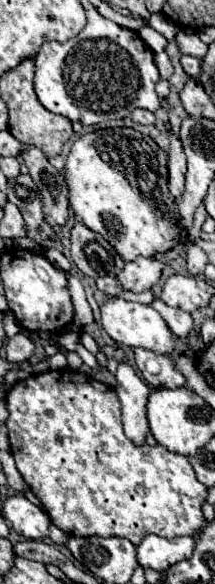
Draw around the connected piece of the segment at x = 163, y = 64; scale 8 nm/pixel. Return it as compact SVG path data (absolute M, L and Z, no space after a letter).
M165 51L155 53L155 65L157 65L159 75L161 75L163 79L169 79L169 77L173 75L173 65L171 65L171 61L169 61L169 57L167 57Z

